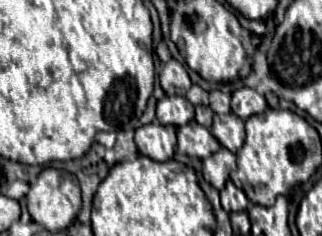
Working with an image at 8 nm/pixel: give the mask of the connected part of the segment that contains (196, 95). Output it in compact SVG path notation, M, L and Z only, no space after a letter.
M196 84L188 90L186 98L188 98L194 106L198 106L198 104L208 104L208 92L206 92L206 90L202 90L202 88L200 88L200 86L196 86Z

